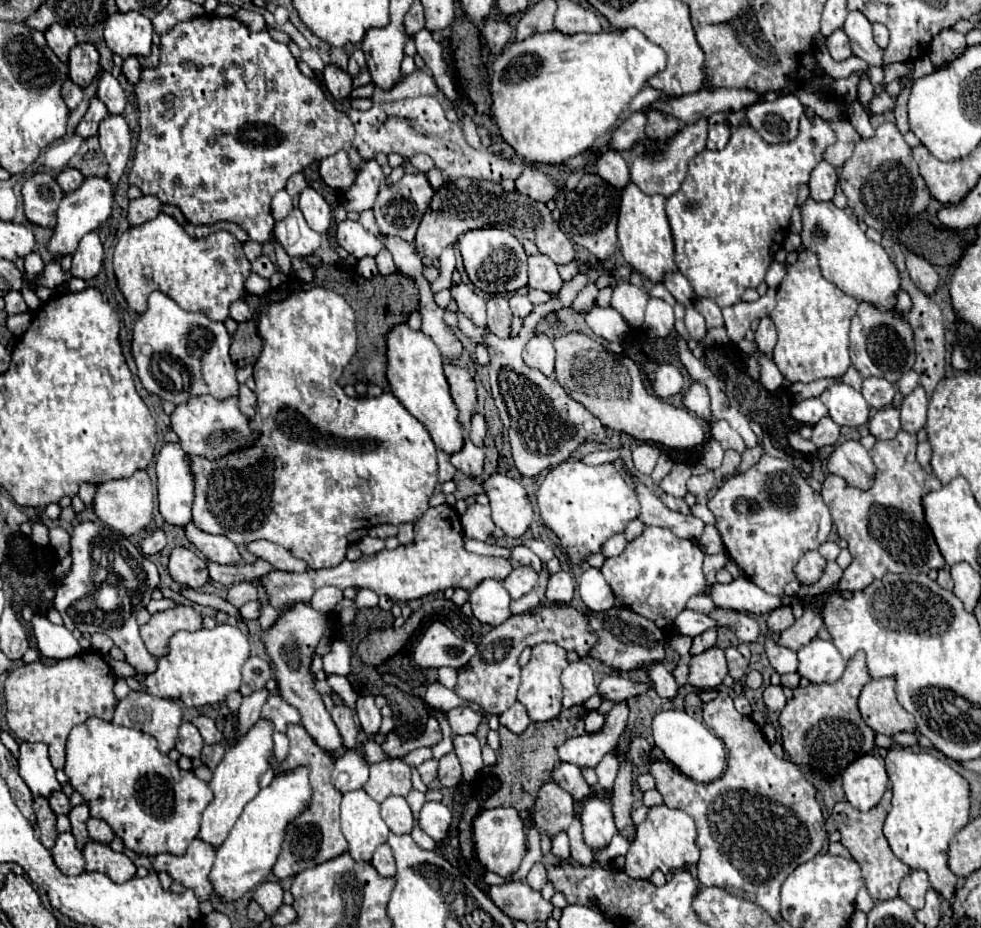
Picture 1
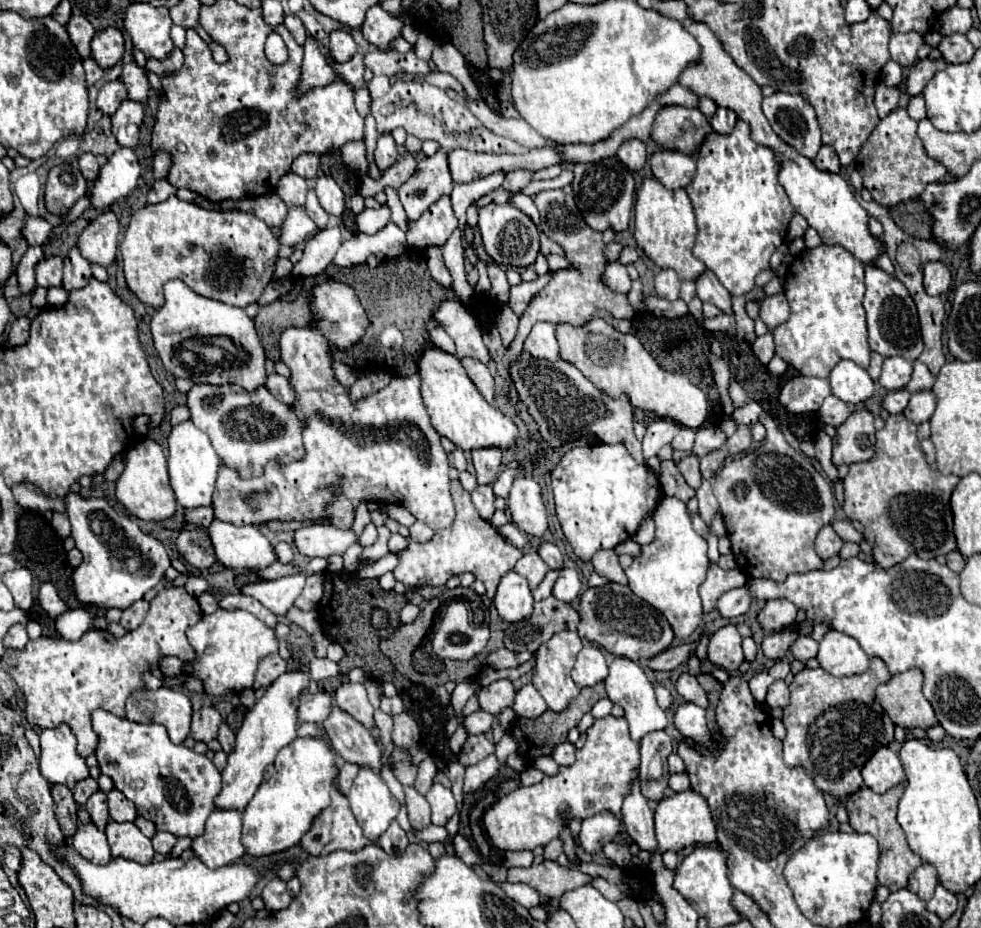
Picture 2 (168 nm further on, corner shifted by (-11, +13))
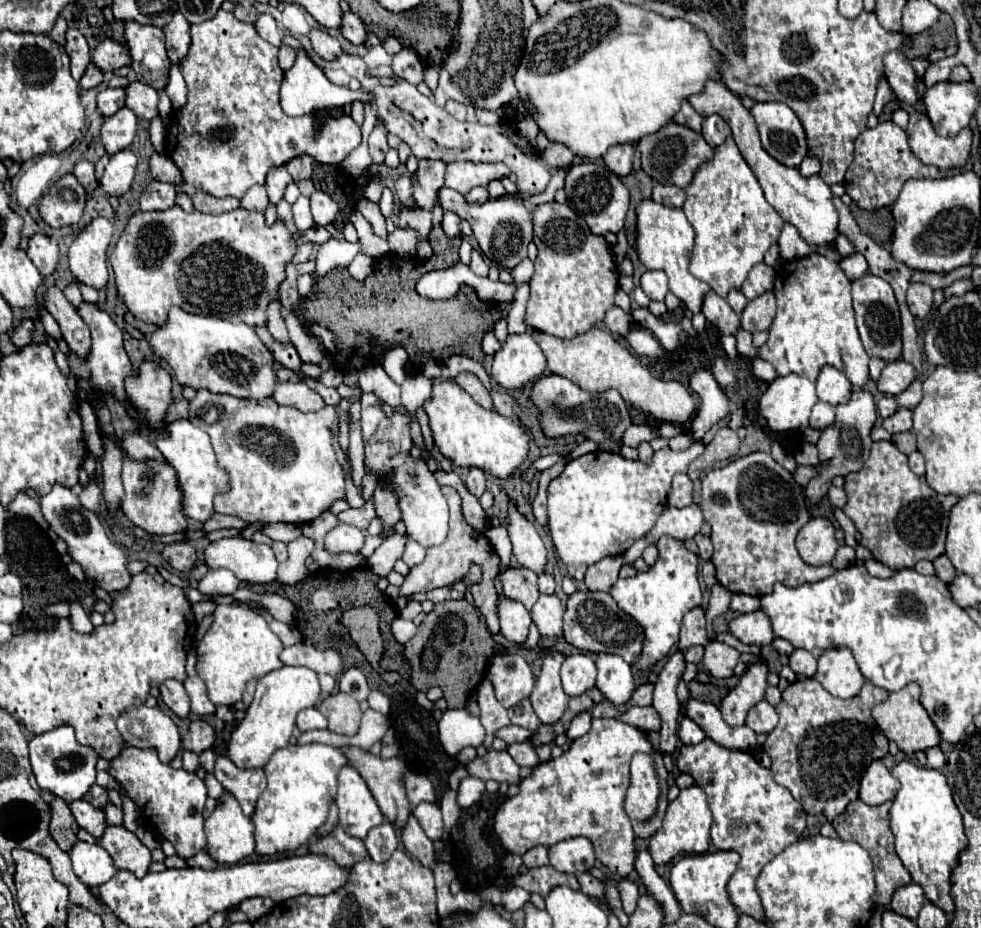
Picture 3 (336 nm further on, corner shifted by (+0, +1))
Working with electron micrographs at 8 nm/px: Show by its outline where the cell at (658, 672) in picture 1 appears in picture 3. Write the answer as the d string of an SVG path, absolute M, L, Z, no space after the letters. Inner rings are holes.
M689 700L685 712L705 730L705 734L713 742L727 750L753 750L757 746L757 736L753 734L753 730L749 730L747 726L731 728L729 724L725 724L715 704Z

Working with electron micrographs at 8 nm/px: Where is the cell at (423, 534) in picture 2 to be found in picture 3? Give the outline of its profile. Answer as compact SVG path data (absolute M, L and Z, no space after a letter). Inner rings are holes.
M409 538L407 548L405 548L405 552L403 552L403 562L405 562L409 568L413 568L413 566L417 566L423 558L425 558L425 548L423 548L421 544L417 544L415 540Z

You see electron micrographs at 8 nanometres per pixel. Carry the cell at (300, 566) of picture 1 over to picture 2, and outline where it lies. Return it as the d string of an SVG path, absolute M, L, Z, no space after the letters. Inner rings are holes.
M328 524L302 526L292 532L294 546L308 558L328 558L332 554L344 554L354 542L352 530L336 530Z

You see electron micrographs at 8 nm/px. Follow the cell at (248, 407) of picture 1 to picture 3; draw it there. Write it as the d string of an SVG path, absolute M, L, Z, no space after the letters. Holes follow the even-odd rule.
M283 382L277 386L277 390L273 392L273 400L277 404L285 404L285 406L293 406L301 412L309 412L309 410L319 410L325 406L323 398L319 392L315 392L313 388L309 388L305 382Z

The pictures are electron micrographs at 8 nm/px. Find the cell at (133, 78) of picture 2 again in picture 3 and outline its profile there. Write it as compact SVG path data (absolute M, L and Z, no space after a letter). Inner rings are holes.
M135 80L125 88L125 92L127 92L127 108L131 108L141 120L151 122L155 116L159 116L157 110L159 94L155 88Z

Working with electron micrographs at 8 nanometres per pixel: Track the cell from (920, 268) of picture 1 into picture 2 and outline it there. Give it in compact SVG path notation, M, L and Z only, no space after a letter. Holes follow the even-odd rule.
M944 262L924 264L924 288L928 290L928 294L938 296L938 294L946 292L950 288L950 284L952 284L952 274Z

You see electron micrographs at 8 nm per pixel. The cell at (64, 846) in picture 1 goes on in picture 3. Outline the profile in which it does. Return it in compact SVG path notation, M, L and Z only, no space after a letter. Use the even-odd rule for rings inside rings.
M77 842L69 852L69 856L77 878L89 888L99 888L117 874L113 858L99 844Z

